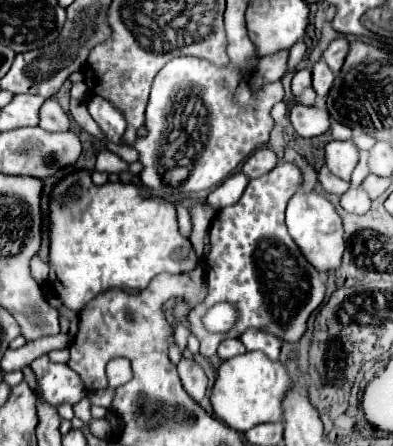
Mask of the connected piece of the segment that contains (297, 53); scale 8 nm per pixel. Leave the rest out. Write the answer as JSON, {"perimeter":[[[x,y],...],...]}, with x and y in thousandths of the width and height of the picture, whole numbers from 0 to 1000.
{"perimeter":[[[758,92],[758,96],[738,110],[738,132],[733,132],[733,159],[728,159],[728,164],[753,159],[758,141],[768,137],[774,123],[779,123],[779,96],[774,96],[774,92]]]}

